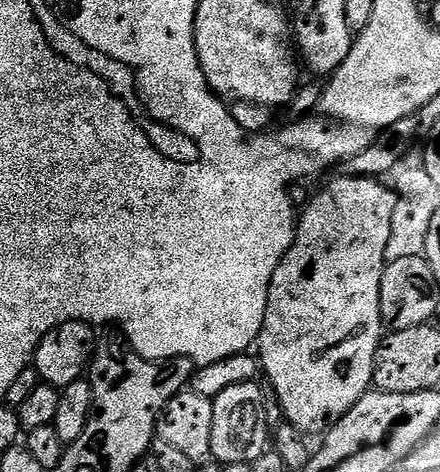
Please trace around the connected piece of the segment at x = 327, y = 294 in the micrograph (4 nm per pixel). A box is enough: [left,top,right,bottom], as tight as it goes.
[257,175,396,434]

